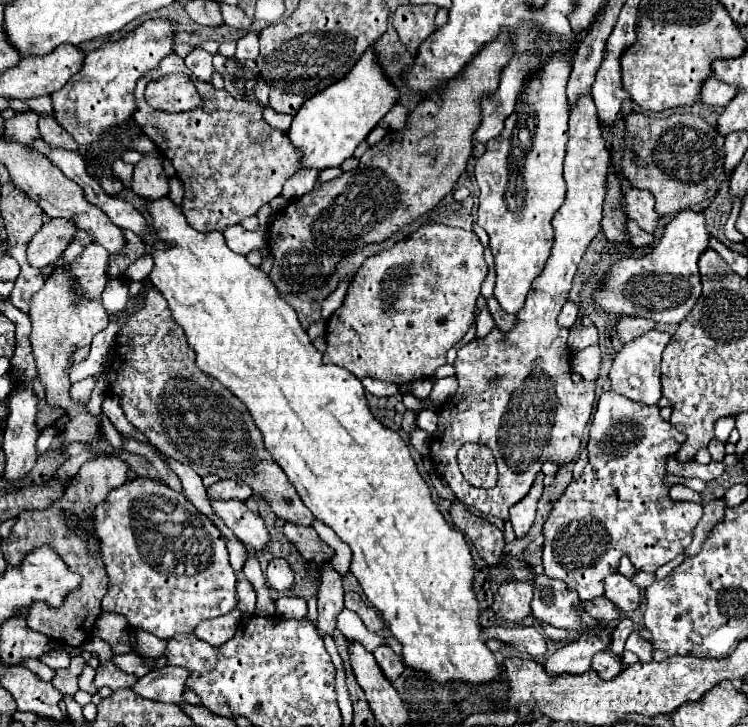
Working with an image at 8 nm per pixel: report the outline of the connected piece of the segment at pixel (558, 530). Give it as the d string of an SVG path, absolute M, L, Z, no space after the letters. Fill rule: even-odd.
M612 390L604 392L590 426L588 466L582 476L566 488L560 500L554 502L552 512L544 522L544 572L550 578L564 580L584 602L604 594L604 578L618 570L622 556L628 556L630 562L634 562L634 568L642 572L656 572L666 562L674 560L692 542L692 530L702 518L702 504L674 502L668 496L670 486L664 484L666 460L676 456L686 438L664 420L658 410L658 406L632 402L622 394L612 394Z

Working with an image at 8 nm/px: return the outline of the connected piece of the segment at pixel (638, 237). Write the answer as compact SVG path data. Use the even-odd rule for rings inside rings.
M634 220L628 222L628 232L630 232L630 240L632 240L632 244L634 244L636 248L652 246L652 242L654 242L654 236L648 234L648 232L644 232L644 230L640 230Z

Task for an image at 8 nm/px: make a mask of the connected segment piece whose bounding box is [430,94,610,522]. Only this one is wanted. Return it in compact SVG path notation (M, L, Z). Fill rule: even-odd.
M584 94L584 98L578 98L578 102L570 106L564 158L568 194L552 218L552 254L540 276L532 282L524 308L516 316L516 326L508 332L494 326L488 336L474 338L458 350L454 368L460 386L438 412L438 428L430 442L430 456L436 472L448 482L462 504L474 506L504 522L508 520L508 510L528 494L546 460L562 466L576 458L584 428L592 414L596 384L572 382L572 352L566 346L568 330L560 330L556 318L568 300L572 278L588 244L600 232L608 160L610 152L602 138L596 104L590 94ZM466 442L484 444L494 452L498 466L498 484L494 490L474 488L462 478L456 452Z

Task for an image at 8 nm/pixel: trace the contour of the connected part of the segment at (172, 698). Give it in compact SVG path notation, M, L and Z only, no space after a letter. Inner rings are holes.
M166 666L162 670L142 676L134 684L134 692L148 700L180 706L184 704L184 692L188 690L186 680L188 680L188 670L178 666Z

